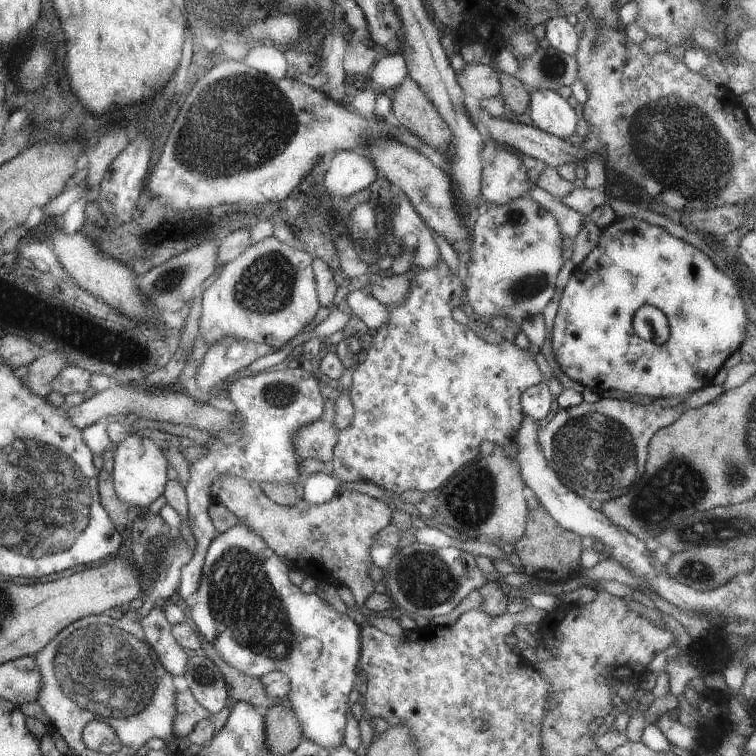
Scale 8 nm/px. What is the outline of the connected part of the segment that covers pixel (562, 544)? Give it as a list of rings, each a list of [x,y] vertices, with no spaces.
[[[541,505],[529,510],[524,534],[514,542],[515,552],[519,555],[524,573],[540,582],[554,584],[580,576],[584,570],[580,563],[583,548],[580,535],[562,528],[552,515]]]

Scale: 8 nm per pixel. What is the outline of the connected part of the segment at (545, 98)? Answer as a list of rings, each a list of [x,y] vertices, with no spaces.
[[[554,90],[529,91],[531,94],[530,118],[536,128],[554,134],[558,138],[566,138],[574,134],[576,123],[579,121],[576,110]]]

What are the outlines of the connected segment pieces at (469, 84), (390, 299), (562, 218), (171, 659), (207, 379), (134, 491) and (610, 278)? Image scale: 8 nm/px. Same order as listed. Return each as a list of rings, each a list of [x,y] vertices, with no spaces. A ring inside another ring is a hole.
[[[488,61],[466,64],[464,69],[457,73],[457,80],[465,96],[484,100],[501,94],[498,72]]]
[[[412,265],[406,272],[392,277],[380,277],[378,274],[369,275],[371,295],[388,306],[402,304],[404,296],[410,292],[410,280],[416,272],[416,265]]]
[[[537,184],[532,186],[529,195],[542,208],[550,211],[556,217],[562,238],[575,238],[580,233],[582,226],[584,226],[586,215],[582,215],[577,210],[572,210],[572,208],[568,208],[568,206],[560,203],[549,192],[546,192],[546,190],[540,188]]]
[[[153,608],[140,618],[147,641],[158,654],[162,666],[172,676],[183,676],[190,653],[185,651],[171,635],[171,624],[163,609]]]
[[[226,336],[208,347],[195,374],[198,394],[196,402],[208,402],[212,387],[247,367],[261,356],[274,353],[271,346]]]
[[[130,433],[128,438],[122,439],[116,447],[111,474],[120,502],[128,507],[148,508],[156,498],[163,496],[168,482],[167,472],[170,464],[160,448],[160,443],[136,433]]]
[[[617,217],[614,222],[602,227],[598,246],[594,247],[594,250],[588,254],[582,264],[576,266],[562,292],[550,340],[552,342],[554,358],[560,364],[563,373],[570,380],[590,388],[592,392],[596,392],[598,395],[600,395],[600,392],[604,392],[604,390],[618,390],[626,394],[636,394],[642,398],[646,397],[649,401],[657,398],[670,398],[671,396],[686,397],[688,392],[691,393],[701,387],[712,385],[716,372],[722,368],[729,356],[739,350],[740,345],[744,342],[744,338],[746,338],[746,328],[748,328],[749,319],[746,314],[745,302],[739,289],[740,285],[737,285],[736,282],[732,276],[728,276],[726,272],[720,270],[702,250],[697,249],[683,239],[676,238],[676,236],[667,232],[664,228],[636,218]],[[644,305],[655,306],[666,315],[669,322],[669,337],[664,344],[646,342],[646,340],[636,336],[632,319],[636,310]]]

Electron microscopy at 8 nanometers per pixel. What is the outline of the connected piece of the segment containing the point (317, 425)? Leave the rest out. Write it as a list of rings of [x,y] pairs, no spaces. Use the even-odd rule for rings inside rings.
[[[325,414],[314,422],[308,422],[306,426],[302,426],[298,432],[296,432],[296,438],[294,438],[294,450],[298,452],[300,458],[316,458],[320,462],[330,462],[333,460],[333,450],[339,439],[340,430],[334,426],[334,420]]]

